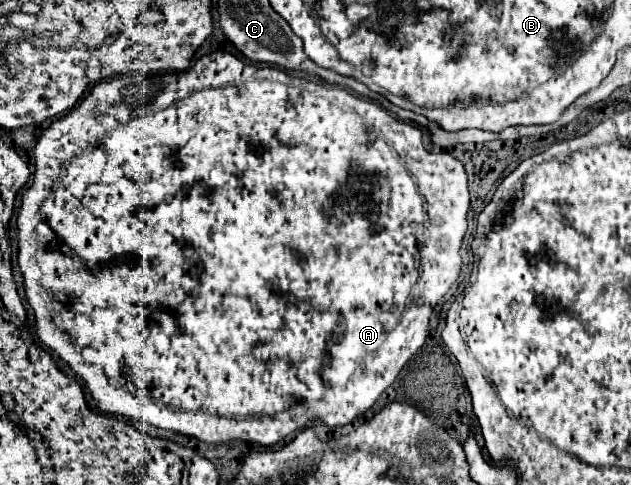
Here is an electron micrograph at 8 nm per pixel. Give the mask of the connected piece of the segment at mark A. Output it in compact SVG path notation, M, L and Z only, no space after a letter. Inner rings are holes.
M215 51L209 55L199 57L187 71L163 71L163 73L133 73L133 75L121 75L115 79L105 79L97 83L91 89L91 95L81 101L77 109L67 113L65 117L53 121L39 137L33 153L35 153L35 179L33 185L25 191L17 227L19 227L19 267L25 279L25 295L29 305L35 311L35 327L39 339L51 347L87 385L91 397L97 403L97 409L103 413L117 413L133 419L147 421L155 427L191 435L203 443L227 443L227 441L245 441L245 443L257 443L257 445L275 445L283 441L289 433L307 429L315 423L321 423L323 427L335 431L353 419L361 417L371 409L371 405L379 399L379 395L397 379L399 371L405 367L405 363L419 351L419 347L425 343L429 336L429 318L439 299L451 289L451 285L457 281L463 269L463 257L461 257L461 243L467 229L467 211L469 211L469 189L467 189L467 173L463 169L463 163L457 161L451 153L439 151L429 153L423 149L423 133L419 127L411 123L403 123L403 120L393 116L372 100L359 99L351 92L337 87L319 85L309 79L301 79L290 75L281 68L275 66L256 66L252 63L243 63L231 53ZM321 305L319 319L313 317L313 307ZM167 403L179 405L179 409L167 409Z

